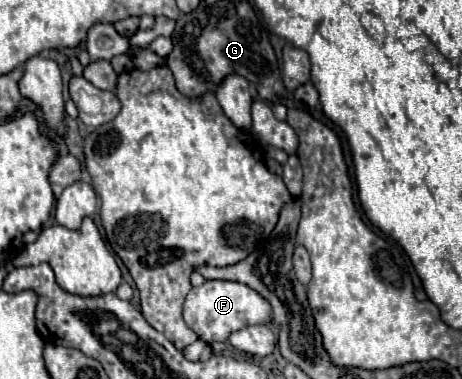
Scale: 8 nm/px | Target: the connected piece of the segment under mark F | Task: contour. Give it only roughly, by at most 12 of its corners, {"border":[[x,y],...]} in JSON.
{"border":[[206,280],[184,322],[206,342],[270,324],[272,306],[246,284]]}

